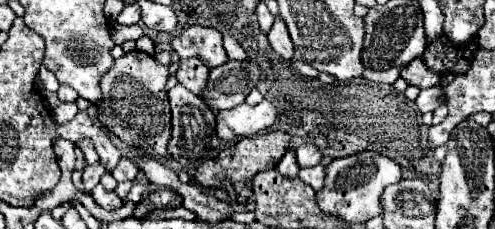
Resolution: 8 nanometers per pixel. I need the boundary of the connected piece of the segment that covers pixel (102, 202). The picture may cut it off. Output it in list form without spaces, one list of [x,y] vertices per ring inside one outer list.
[[[97,184],[97,186],[91,190],[91,196],[93,196],[93,200],[95,200],[101,208],[105,208],[105,210],[109,210],[109,212],[123,206],[123,200],[121,200],[115,192],[107,192],[101,184]]]

